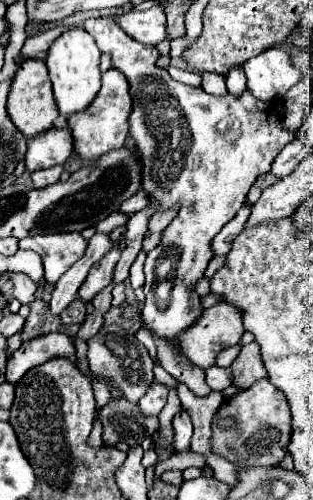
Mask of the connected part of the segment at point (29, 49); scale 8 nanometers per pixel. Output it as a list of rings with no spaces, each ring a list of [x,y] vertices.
[[[61,26],[61,28],[47,30],[45,34],[27,38],[27,40],[25,40],[25,46],[23,46],[21,54],[19,54],[19,58],[25,60],[25,58],[37,58],[37,56],[41,56],[41,52],[45,54],[47,48],[49,48],[49,44],[51,44],[51,40],[55,40],[55,36],[59,36],[59,34],[65,32],[65,30],[67,30],[67,26]]]

